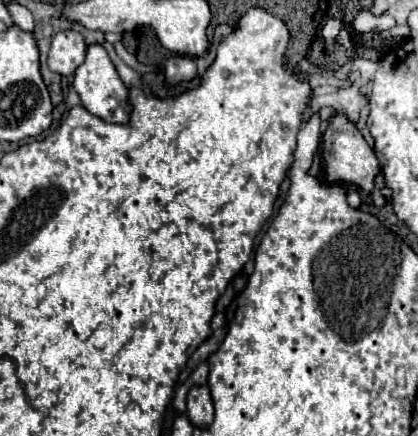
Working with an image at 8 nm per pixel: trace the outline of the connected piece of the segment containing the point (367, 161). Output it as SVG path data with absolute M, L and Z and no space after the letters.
M334 114L332 124L328 130L322 134L322 158L326 162L326 178L330 182L342 182L342 184L356 184L362 190L372 190L374 178L380 174L380 162L374 154L374 150L366 144L358 128L344 116L344 114Z

